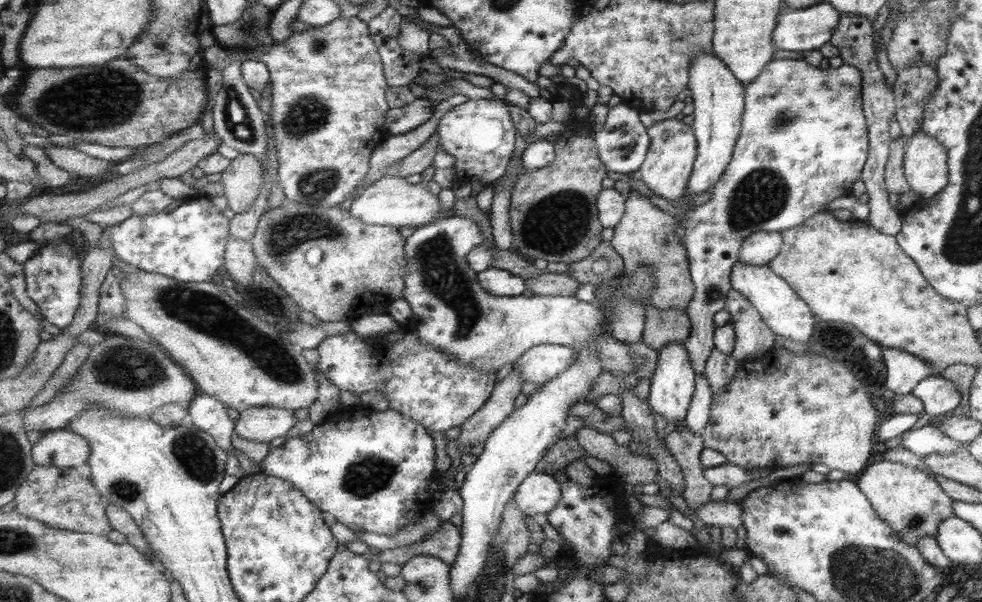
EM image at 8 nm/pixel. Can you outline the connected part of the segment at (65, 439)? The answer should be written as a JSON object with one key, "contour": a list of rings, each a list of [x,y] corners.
{"contour":[[[72,430],[46,431],[37,441],[32,453],[34,461],[41,466],[71,467],[87,470],[90,444],[84,436]]]}

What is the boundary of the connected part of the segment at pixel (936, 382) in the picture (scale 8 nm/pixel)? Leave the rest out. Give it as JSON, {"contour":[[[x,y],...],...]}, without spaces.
{"contour":[[[933,375],[921,380],[921,382],[913,388],[911,394],[915,396],[921,404],[923,404],[923,411],[922,416],[920,416],[918,420],[904,433],[928,425],[929,418],[933,418],[933,416],[939,416],[941,414],[947,414],[947,412],[955,410],[955,408],[957,408],[957,404],[961,402],[960,394],[955,389],[955,385],[939,376]]]}

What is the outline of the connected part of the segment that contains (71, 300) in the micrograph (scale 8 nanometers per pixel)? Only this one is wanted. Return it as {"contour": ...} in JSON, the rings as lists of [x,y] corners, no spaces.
{"contour":[[[63,236],[51,244],[43,245],[35,256],[30,256],[23,264],[28,297],[40,308],[42,316],[61,330],[76,318],[83,299],[81,289],[84,272],[70,238],[71,236]]]}

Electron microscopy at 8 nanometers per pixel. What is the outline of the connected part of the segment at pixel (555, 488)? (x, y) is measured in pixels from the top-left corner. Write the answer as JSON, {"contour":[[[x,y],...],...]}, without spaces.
{"contour":[[[533,472],[516,492],[516,507],[526,515],[551,512],[562,497],[561,484],[548,473]]]}

